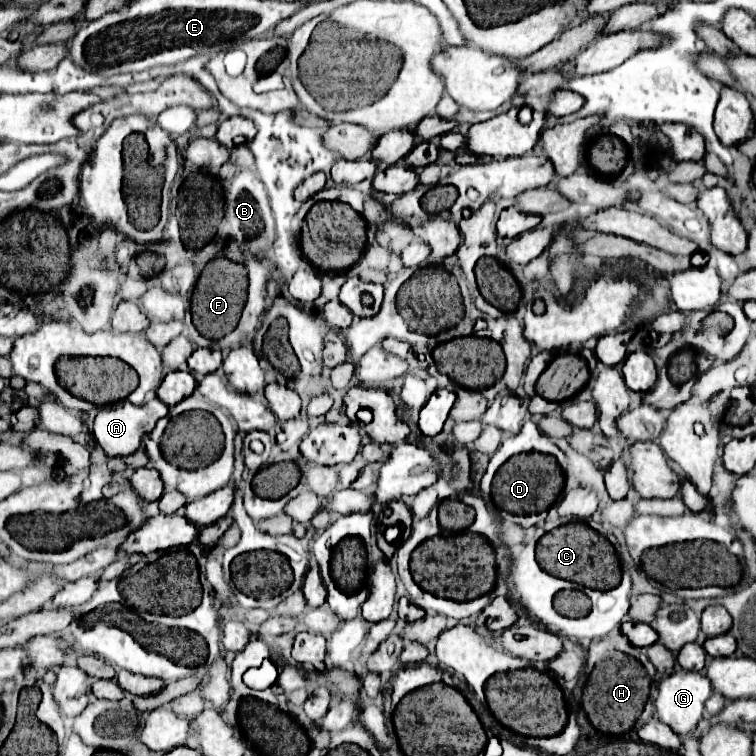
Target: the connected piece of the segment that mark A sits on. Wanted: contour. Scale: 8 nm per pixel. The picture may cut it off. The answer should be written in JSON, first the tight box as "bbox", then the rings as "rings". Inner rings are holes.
{"bbox":[94,399,168,457],"rings":[[[128,399],[126,401],[118,401],[112,405],[106,405],[98,411],[96,419],[94,419],[94,437],[96,443],[104,449],[104,453],[108,457],[116,457],[116,455],[130,455],[140,447],[140,439],[144,433],[148,433],[150,429],[154,429],[156,421],[160,417],[164,417],[168,413],[168,407],[158,399],[150,399],[144,405],[134,405]]]}

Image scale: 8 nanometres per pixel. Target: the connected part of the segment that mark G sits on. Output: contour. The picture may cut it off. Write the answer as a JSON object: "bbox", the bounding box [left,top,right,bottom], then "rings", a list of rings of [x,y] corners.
{"bbox":[654,671,712,735],"rings":[[[676,671],[658,683],[658,697],[654,701],[656,715],[666,723],[674,733],[686,735],[696,729],[704,715],[704,703],[712,695],[710,679],[700,671]]]}

